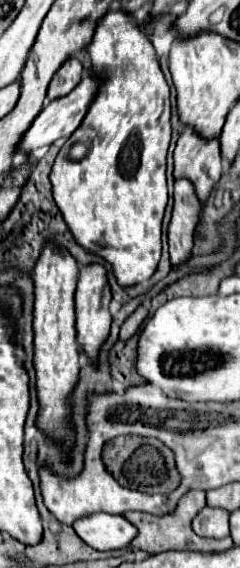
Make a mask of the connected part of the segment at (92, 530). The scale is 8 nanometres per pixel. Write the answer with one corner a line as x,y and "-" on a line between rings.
95,513
75,521
73,529
79,537
97,551
115,551
127,547
135,537
137,529
123,515

